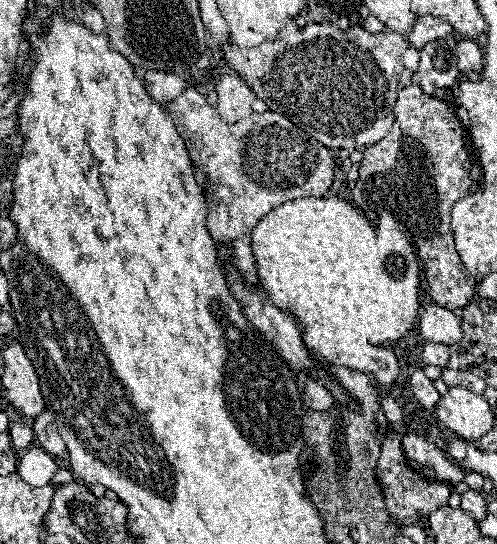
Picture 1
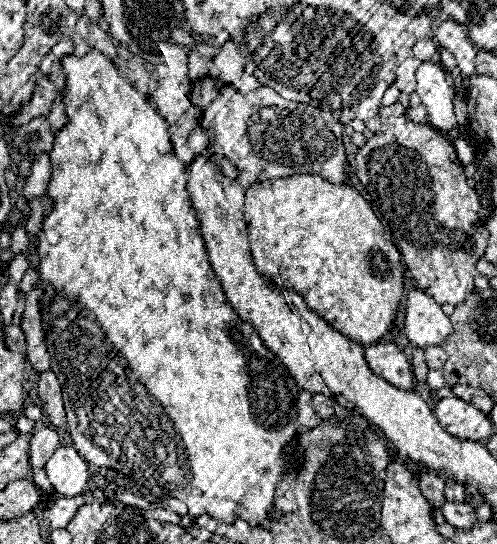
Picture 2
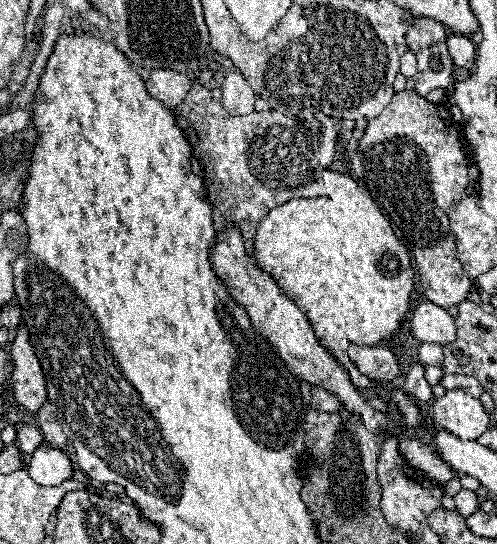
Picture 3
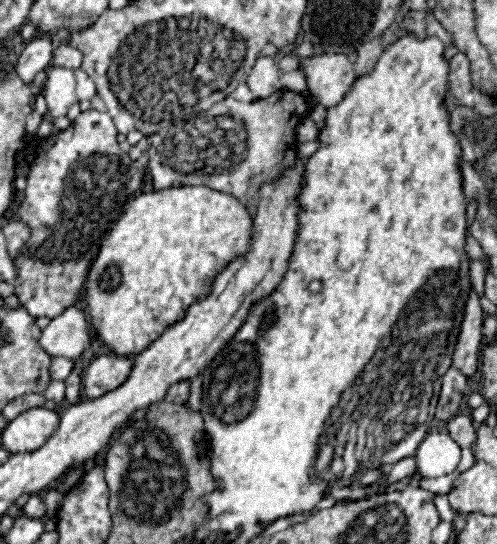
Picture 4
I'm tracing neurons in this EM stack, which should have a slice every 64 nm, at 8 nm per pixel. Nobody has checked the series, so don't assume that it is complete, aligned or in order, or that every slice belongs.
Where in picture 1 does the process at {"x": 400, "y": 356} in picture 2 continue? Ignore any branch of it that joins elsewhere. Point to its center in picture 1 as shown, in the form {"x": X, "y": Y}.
{"x": 382, "y": 363}

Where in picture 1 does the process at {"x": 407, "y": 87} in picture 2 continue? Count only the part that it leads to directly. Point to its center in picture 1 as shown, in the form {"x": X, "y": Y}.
{"x": 411, "y": 60}

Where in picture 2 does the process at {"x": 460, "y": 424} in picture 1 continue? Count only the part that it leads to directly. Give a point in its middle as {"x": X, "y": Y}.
{"x": 460, "y": 419}

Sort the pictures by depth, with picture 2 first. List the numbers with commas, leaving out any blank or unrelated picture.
2, 4, 3, 1

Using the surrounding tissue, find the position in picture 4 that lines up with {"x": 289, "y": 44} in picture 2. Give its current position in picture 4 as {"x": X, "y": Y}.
{"x": 202, "y": 55}

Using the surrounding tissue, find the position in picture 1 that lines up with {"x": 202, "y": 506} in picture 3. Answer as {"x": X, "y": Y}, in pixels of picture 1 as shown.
{"x": 197, "y": 507}

